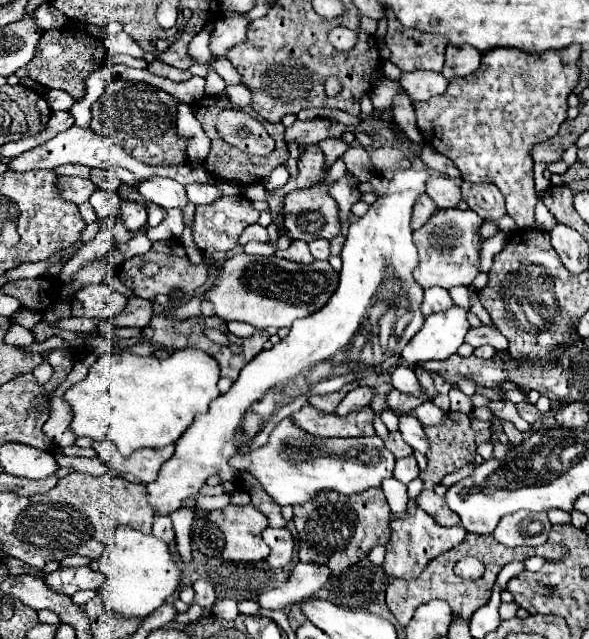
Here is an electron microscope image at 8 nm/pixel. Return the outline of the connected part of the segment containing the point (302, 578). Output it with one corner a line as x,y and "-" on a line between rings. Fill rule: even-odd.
298,562
292,576
288,578
288,582
264,592
258,600
258,604
268,610
280,610
280,608
292,606
296,602
312,598
326,584
328,576
330,576
328,566

